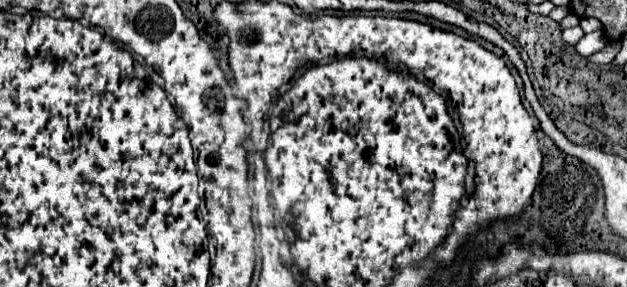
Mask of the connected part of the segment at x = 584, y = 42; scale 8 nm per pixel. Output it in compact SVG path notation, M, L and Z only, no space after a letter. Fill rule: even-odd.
M591 32L591 34L585 34L577 44L575 44L575 50L581 54L581 56L591 56L599 50L603 50L607 46L607 36L605 32Z

